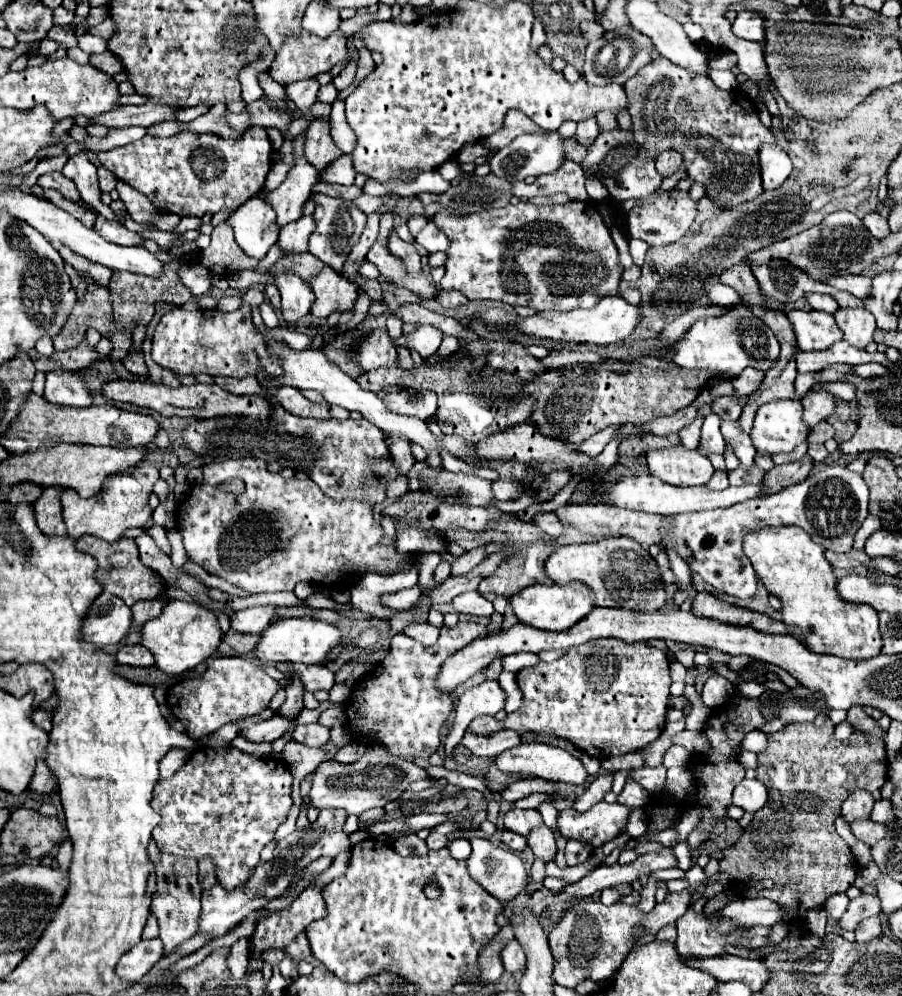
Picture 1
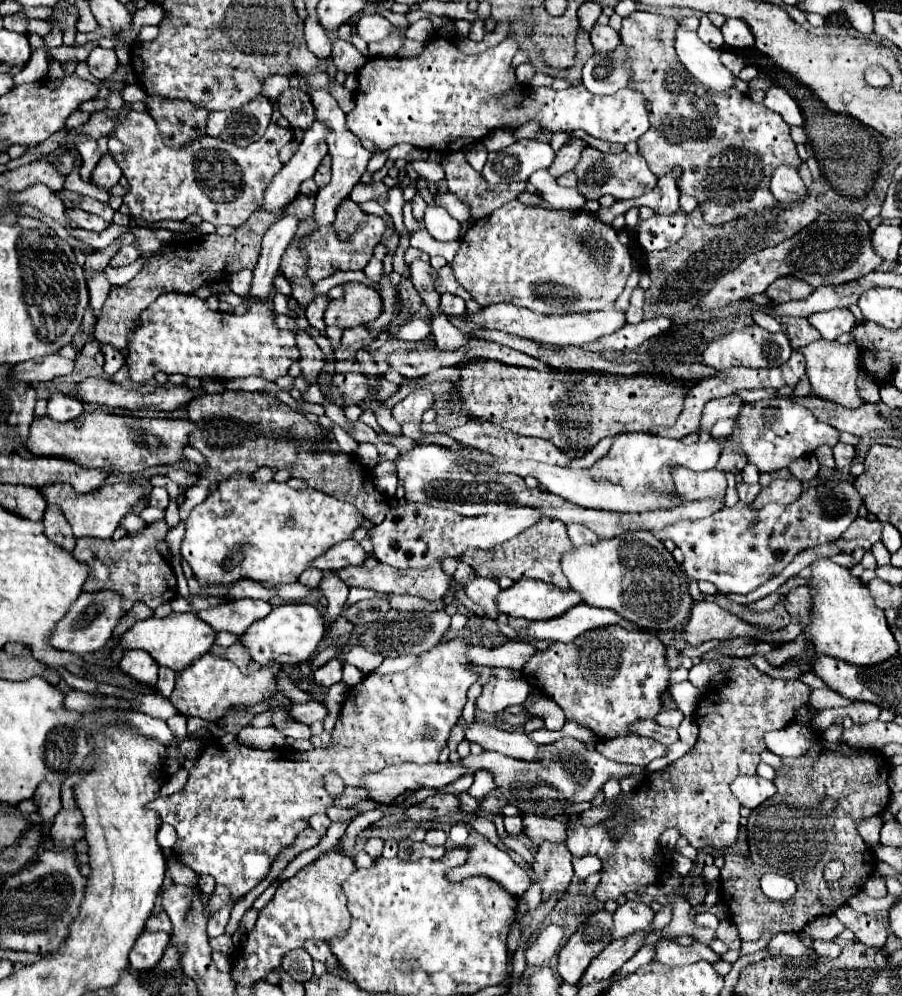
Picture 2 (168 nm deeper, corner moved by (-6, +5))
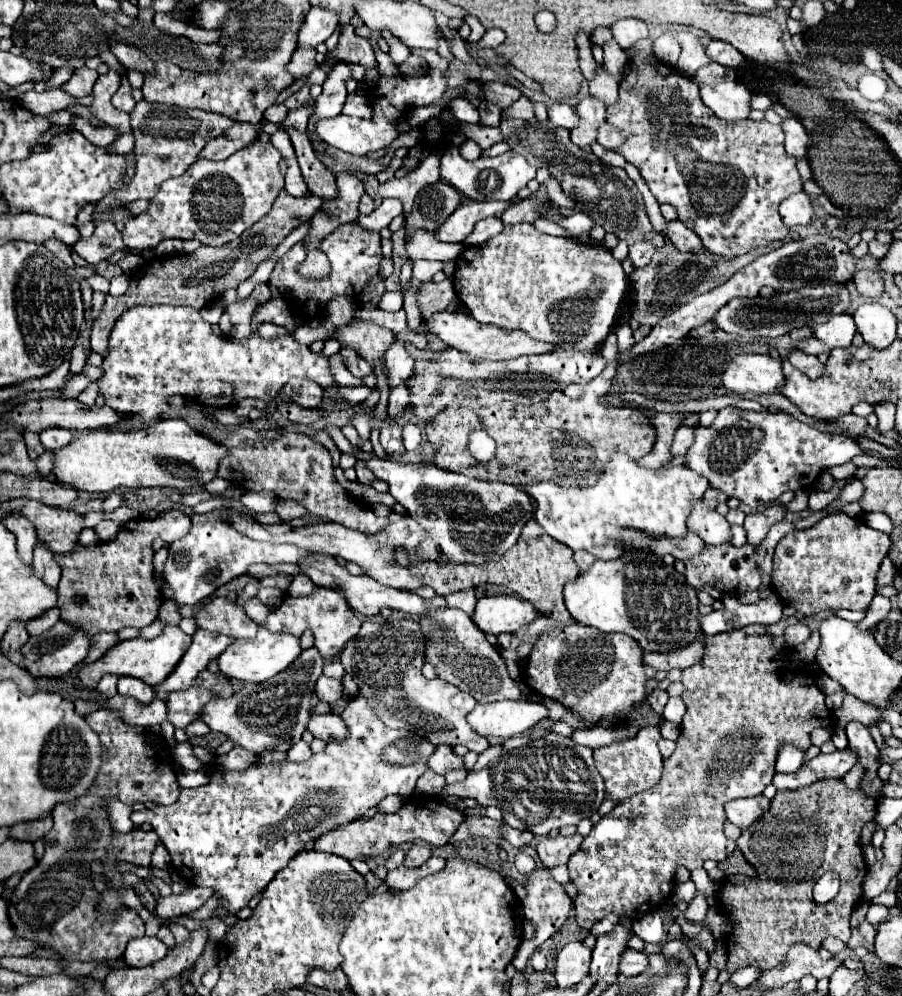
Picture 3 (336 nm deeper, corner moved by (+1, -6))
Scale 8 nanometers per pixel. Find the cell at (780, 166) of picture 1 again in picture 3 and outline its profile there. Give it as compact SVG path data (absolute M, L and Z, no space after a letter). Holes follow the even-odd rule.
M806 192L802 196L788 196L780 204L780 216L786 226L806 226L814 216L814 204Z

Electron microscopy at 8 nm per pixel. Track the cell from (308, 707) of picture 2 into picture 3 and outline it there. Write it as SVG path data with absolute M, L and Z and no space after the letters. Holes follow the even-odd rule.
M312 714L308 730L314 734L314 738L320 738L324 742L342 740L348 736L346 722L338 714Z

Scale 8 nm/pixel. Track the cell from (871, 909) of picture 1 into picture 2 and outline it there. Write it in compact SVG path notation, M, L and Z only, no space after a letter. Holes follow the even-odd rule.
M835 915L817 917L817 919L813 919L809 925L805 925L805 933L807 933L811 939L823 939L823 941L835 939L843 929L845 929L845 925L843 925Z

